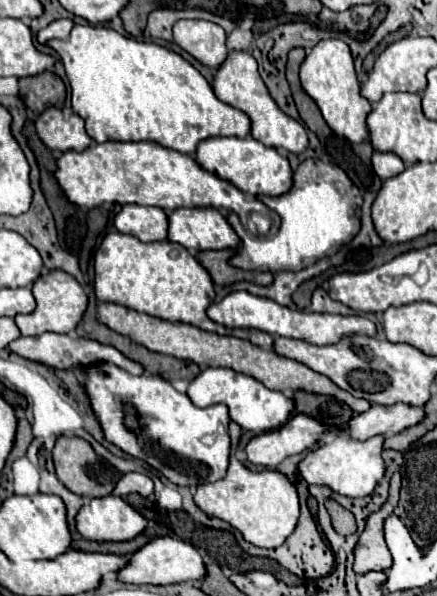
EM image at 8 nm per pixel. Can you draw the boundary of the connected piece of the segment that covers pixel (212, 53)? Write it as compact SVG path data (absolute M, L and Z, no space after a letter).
M179 20L173 26L173 40L209 68L219 68L227 58L225 30L209 20Z

